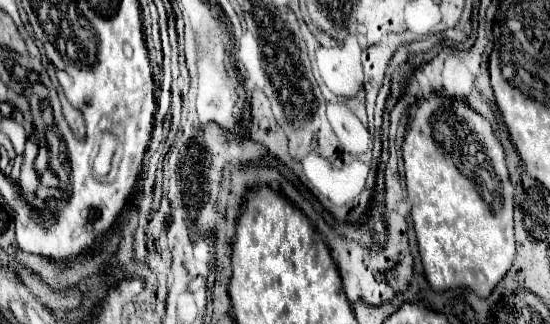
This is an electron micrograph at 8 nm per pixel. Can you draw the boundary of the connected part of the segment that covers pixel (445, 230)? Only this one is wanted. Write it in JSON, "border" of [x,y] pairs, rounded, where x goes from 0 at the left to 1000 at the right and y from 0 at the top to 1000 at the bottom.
{"border":[[[784,287],[755,324],[755,355],[744,373],[733,435],[733,503],[736,571],[747,620],[747,676],[776,867],[791,898],[845,880],[867,910],[889,910],[936,799],[933,571],[915,448],[896,417],[893,380],[845,312],[835,312],[824,293]]]}

